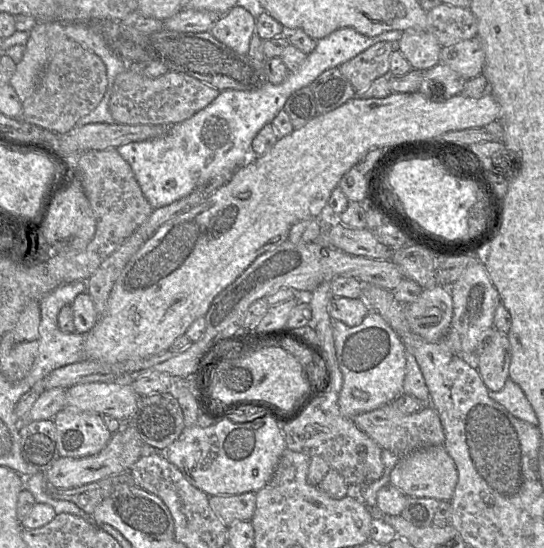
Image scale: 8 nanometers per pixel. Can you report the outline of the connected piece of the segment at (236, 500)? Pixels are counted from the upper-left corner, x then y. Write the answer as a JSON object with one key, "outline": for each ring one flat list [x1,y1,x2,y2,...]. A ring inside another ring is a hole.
{"outline":[[256,493,209,496,209,505,217,517,229,527,238,521,251,521,256,508]]}

